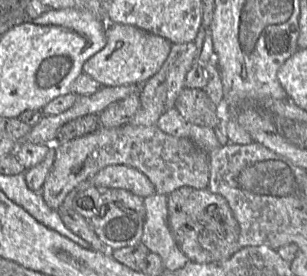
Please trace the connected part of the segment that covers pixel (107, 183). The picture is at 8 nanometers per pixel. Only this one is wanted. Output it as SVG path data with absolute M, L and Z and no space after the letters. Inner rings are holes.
M109 165L91 179L93 186L103 189L125 189L141 198L155 194L155 187L146 175L127 165Z

